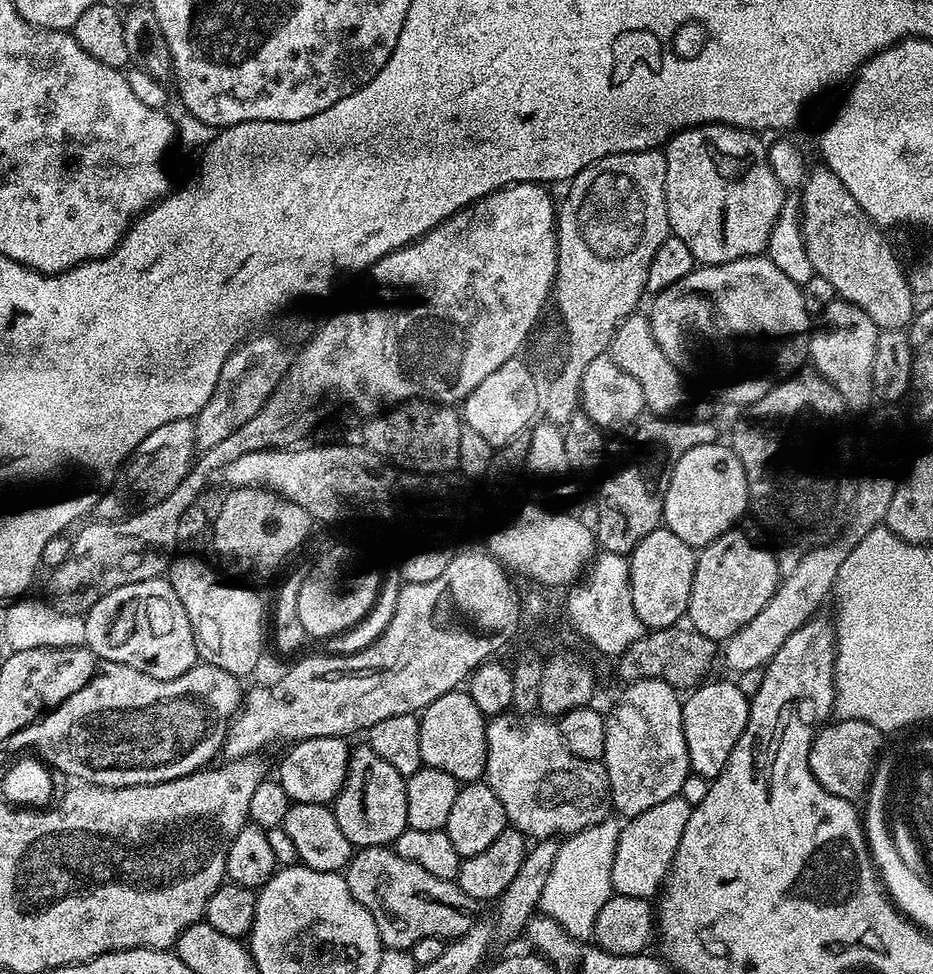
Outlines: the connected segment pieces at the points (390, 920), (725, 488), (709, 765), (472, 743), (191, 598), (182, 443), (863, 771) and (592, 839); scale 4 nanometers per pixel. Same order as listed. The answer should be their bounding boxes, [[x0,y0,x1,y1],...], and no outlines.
[[346,847,478,949],[662,442,749,550],[682,680,750,782],[419,691,488,782],[166,554,266,678],[95,420,197,520],[808,719,882,802],[539,819,621,941]]

